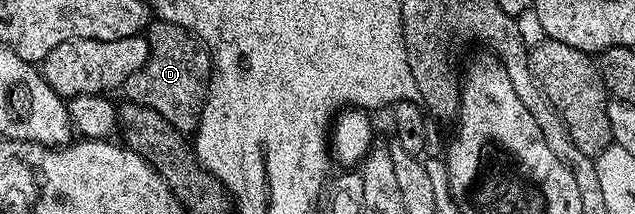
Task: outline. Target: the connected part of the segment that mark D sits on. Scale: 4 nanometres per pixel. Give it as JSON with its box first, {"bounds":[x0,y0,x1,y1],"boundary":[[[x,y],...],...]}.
{"bounds":[124,20,210,134],"boundary":[[[151,20],[144,36],[150,45],[150,54],[144,67],[126,80],[124,86],[125,100],[135,101],[137,105],[143,105],[160,115],[164,115],[164,119],[168,119],[168,123],[176,126],[182,134],[193,134],[194,130],[198,128],[198,115],[202,111],[202,103],[206,100],[206,87],[210,84],[210,53],[194,34],[171,21]]]}

